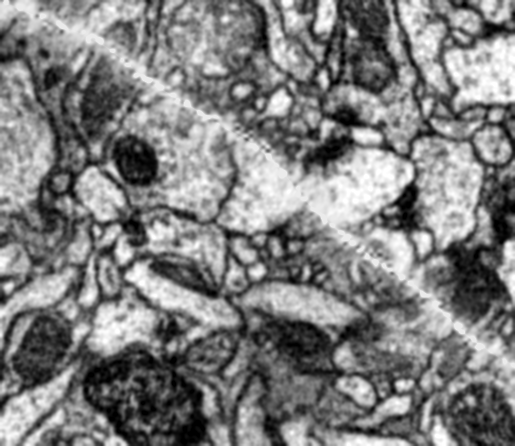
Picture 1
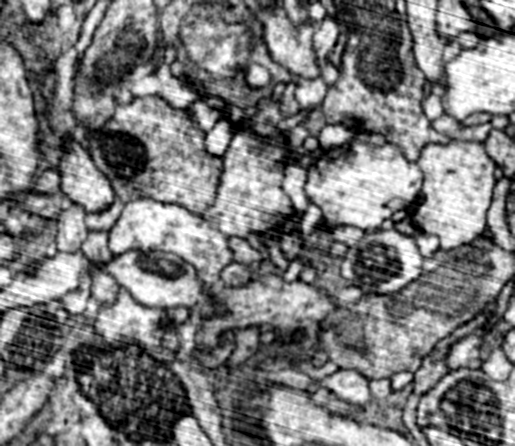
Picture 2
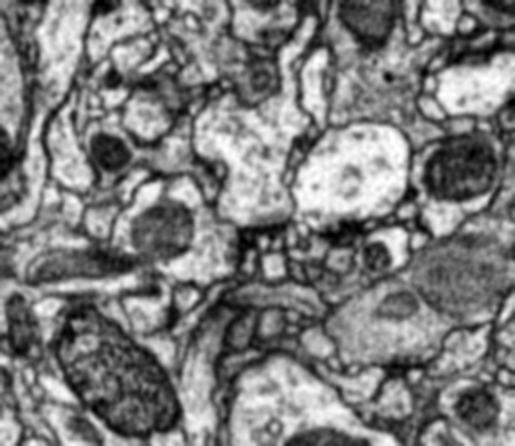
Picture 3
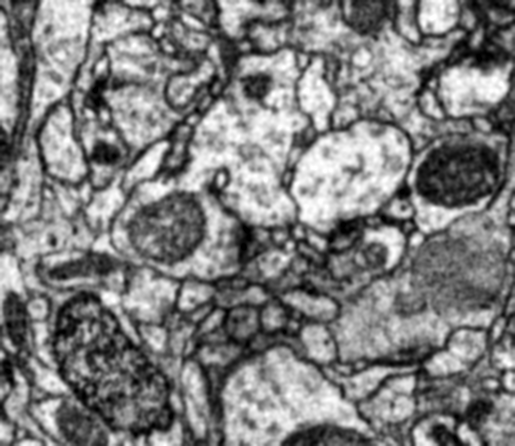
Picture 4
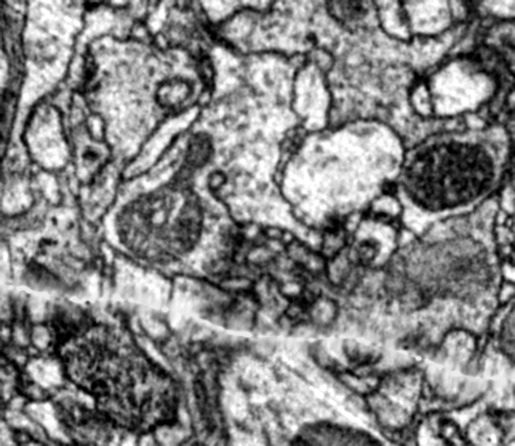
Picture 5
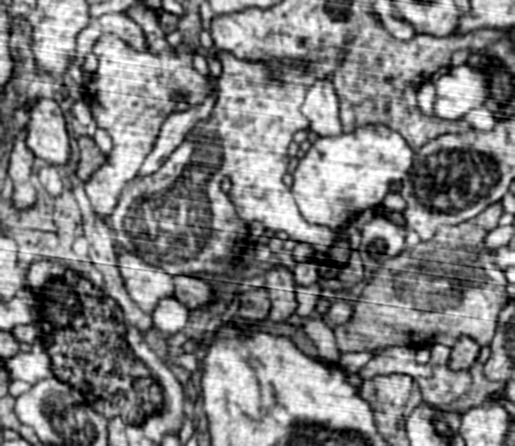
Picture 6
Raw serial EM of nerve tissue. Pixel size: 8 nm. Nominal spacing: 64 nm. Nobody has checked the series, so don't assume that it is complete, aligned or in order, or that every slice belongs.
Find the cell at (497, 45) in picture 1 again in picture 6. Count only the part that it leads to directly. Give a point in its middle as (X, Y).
(462, 89)

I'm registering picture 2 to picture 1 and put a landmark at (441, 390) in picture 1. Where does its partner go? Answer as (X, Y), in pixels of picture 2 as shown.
(434, 385)

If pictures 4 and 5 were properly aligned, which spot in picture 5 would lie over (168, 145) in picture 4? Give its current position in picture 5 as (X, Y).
(160, 143)

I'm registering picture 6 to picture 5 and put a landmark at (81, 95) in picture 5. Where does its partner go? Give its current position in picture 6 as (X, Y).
(89, 97)

